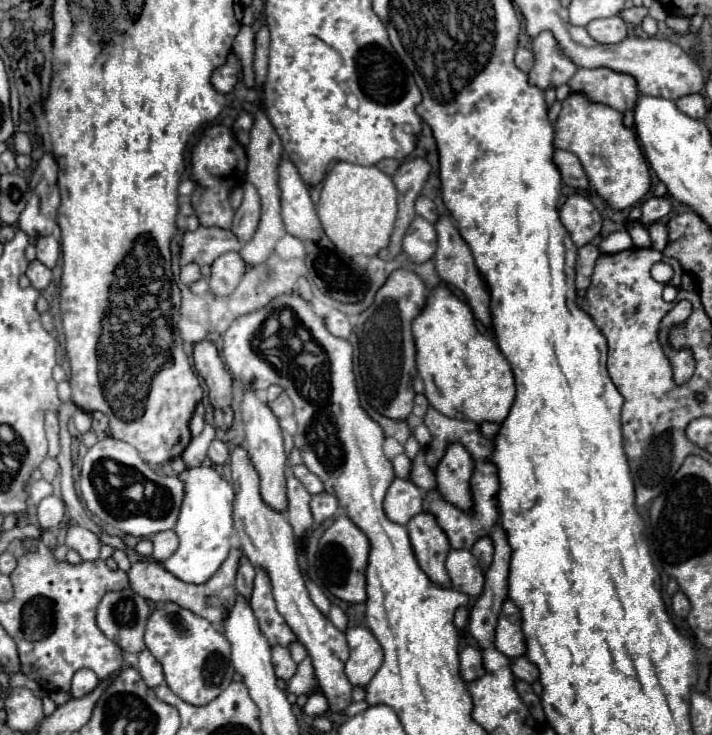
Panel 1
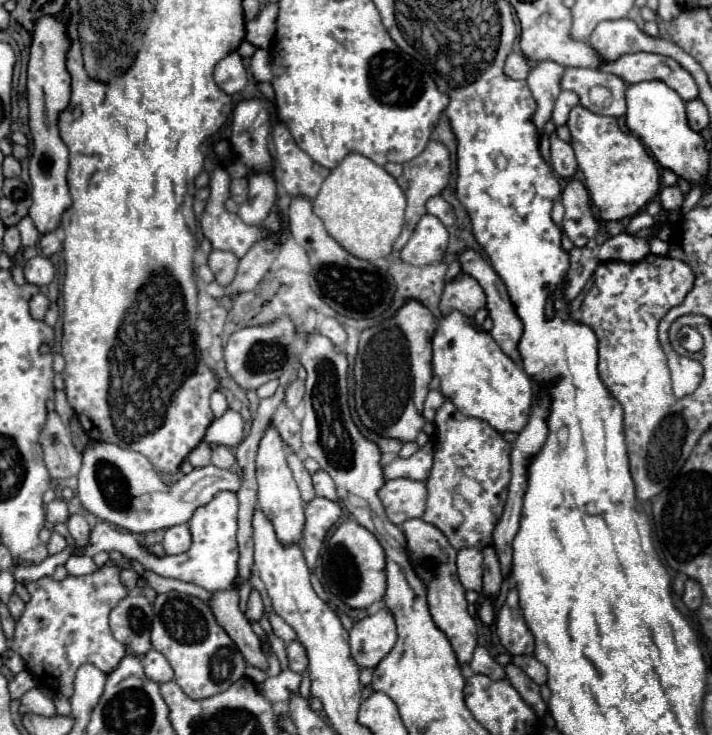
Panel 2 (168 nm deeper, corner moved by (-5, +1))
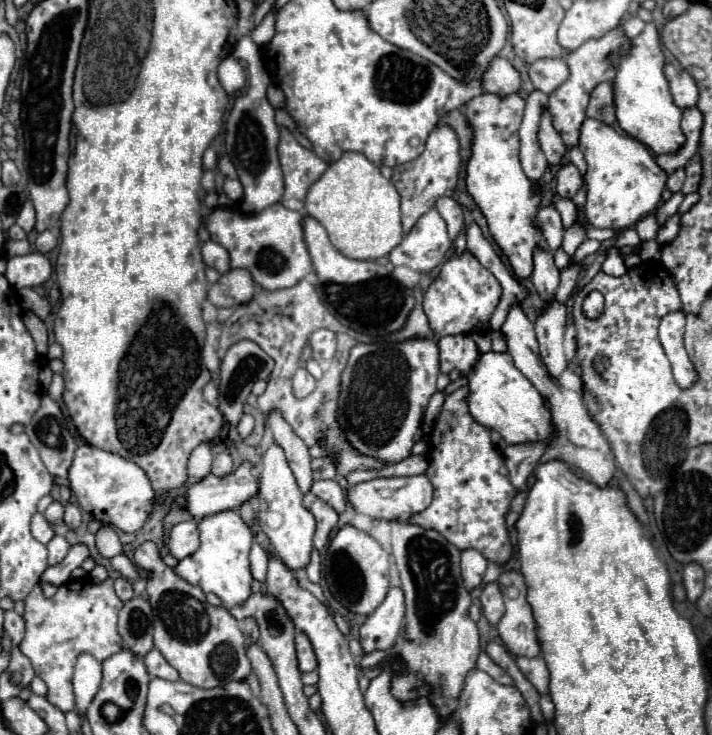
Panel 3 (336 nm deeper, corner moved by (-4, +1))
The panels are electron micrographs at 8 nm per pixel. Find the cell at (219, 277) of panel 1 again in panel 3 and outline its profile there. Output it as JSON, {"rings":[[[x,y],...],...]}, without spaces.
{"rings":[[[212,240],[202,244],[202,258],[204,258],[206,266],[212,266],[222,274],[230,270],[230,258],[228,258],[226,248],[222,248],[220,244],[216,244]]]}

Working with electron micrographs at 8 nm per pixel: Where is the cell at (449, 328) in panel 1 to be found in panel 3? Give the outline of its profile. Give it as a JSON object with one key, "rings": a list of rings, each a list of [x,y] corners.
{"rings":[[[468,334],[444,336],[438,340],[440,348],[440,372],[448,374],[454,368],[468,376],[468,406],[470,414],[482,426],[502,434],[506,444],[526,444],[526,442],[544,442],[546,446],[556,436],[556,428],[550,416],[550,410],[544,404],[542,394],[532,386],[532,382],[514,366],[510,354],[486,352],[478,354],[474,340]]]}

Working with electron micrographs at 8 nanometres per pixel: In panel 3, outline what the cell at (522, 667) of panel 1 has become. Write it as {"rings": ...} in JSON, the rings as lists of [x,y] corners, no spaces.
{"rings":[[[534,656],[534,658],[516,658],[516,664],[520,668],[520,672],[534,684],[534,688],[540,694],[548,694],[548,668],[542,656]]]}

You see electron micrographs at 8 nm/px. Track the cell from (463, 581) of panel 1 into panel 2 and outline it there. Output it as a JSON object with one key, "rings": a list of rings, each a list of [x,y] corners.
{"rings":[[[463,548],[457,554],[457,570],[459,580],[465,590],[481,592],[481,576],[483,576],[483,554],[477,548]]]}

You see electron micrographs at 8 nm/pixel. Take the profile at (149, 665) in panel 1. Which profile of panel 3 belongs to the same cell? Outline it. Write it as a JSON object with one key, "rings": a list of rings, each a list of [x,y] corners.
{"rings":[[[156,648],[144,656],[144,664],[146,664],[146,670],[148,670],[150,676],[178,680],[178,670],[172,668]]]}

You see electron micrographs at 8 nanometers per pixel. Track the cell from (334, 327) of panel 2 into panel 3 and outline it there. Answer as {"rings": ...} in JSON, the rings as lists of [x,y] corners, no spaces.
{"rings":[[[322,328],[310,336],[310,348],[314,360],[330,360],[336,354],[336,334]]]}

